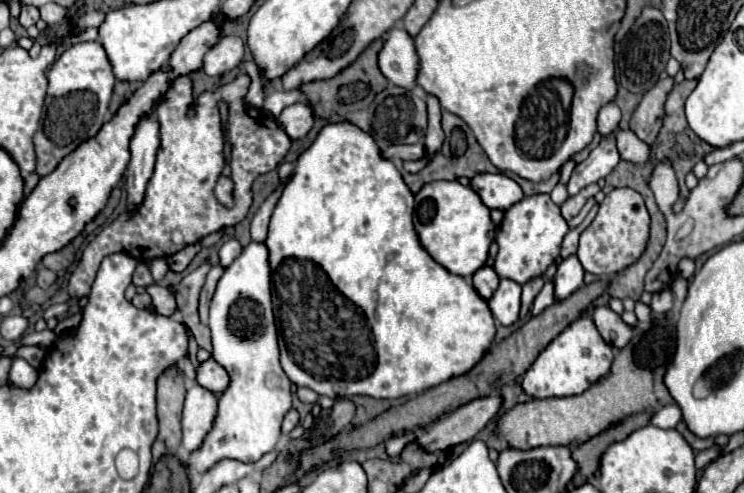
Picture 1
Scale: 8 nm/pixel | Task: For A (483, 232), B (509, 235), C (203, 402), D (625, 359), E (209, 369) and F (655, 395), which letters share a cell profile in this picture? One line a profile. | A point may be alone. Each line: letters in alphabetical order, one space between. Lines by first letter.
A
B
C
D F
E

